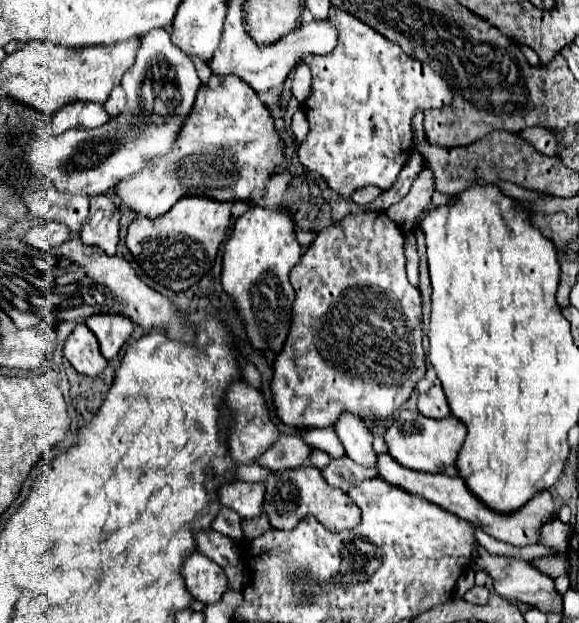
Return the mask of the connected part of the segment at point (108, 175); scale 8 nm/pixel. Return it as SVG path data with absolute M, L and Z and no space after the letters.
M154 29L140 37L140 49L136 61L122 77L122 87L126 91L126 109L120 115L112 117L106 125L90 131L68 129L62 135L34 137L30 141L30 147L26 147L22 153L22 161L30 167L30 171L40 179L50 181L60 191L98 195L112 191L116 183L128 179L136 171L142 171L152 159L166 155L172 149L172 143L176 141L176 135L184 125L184 119L188 119L188 115L192 113L196 91L200 89L200 79L194 69L194 63L172 43L168 29Z

